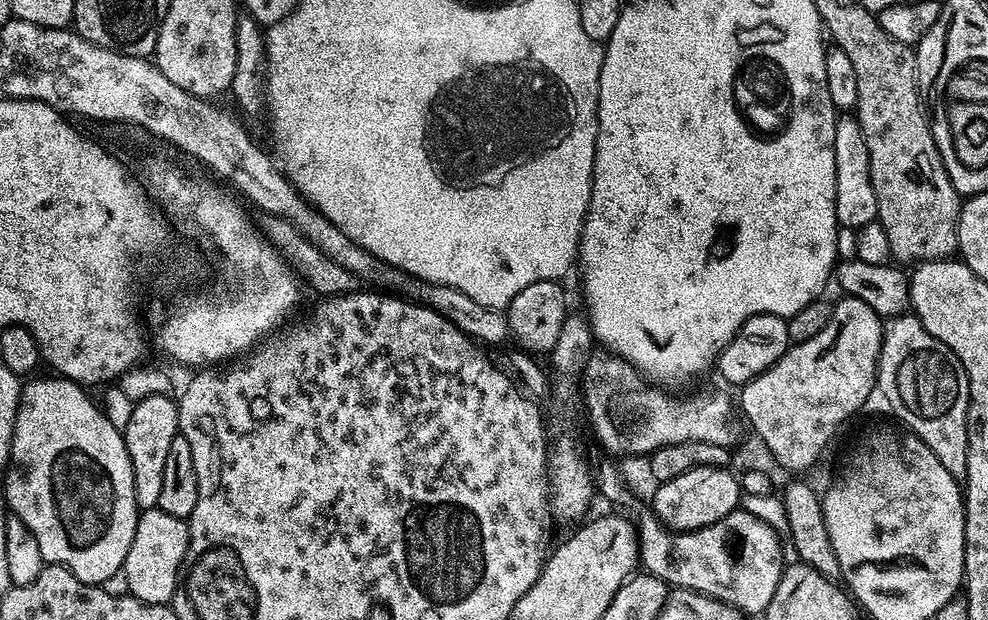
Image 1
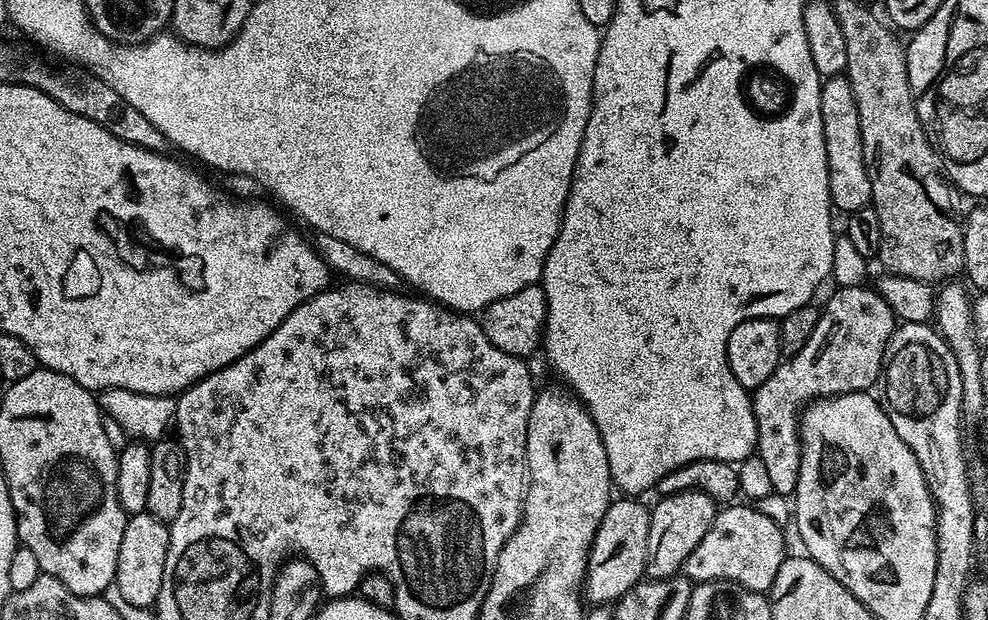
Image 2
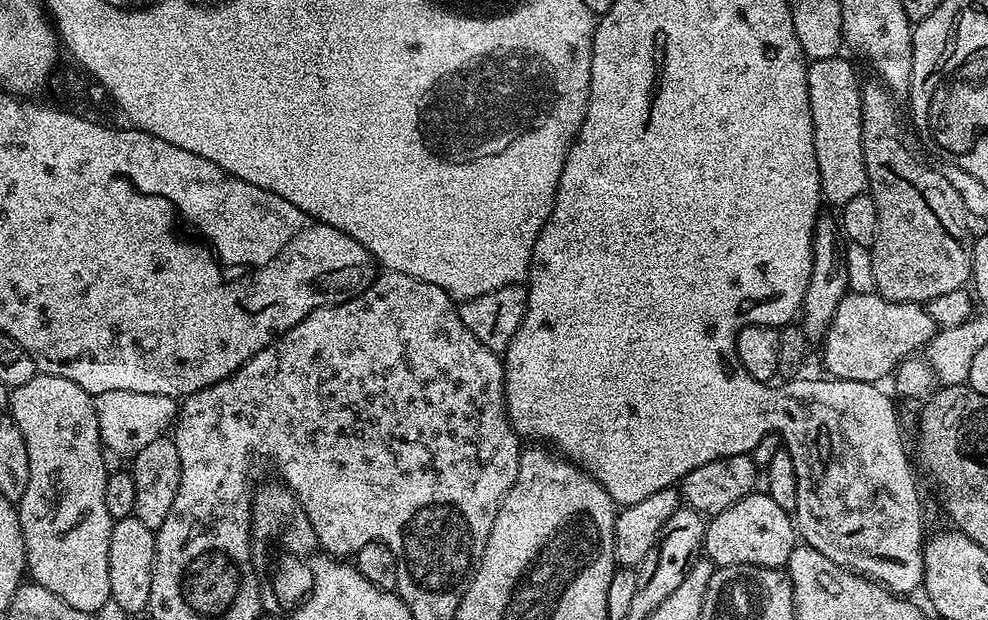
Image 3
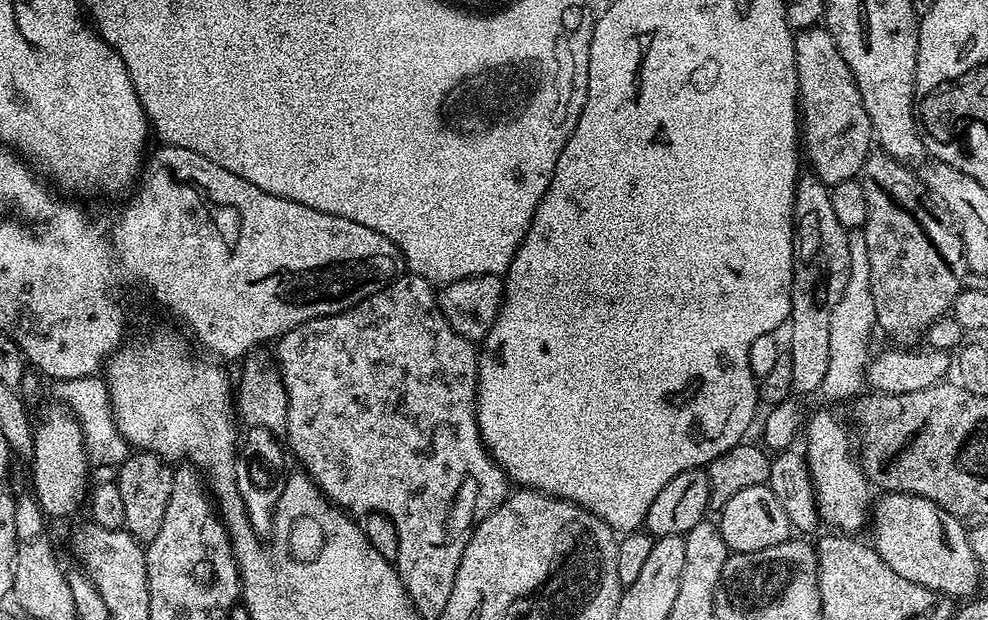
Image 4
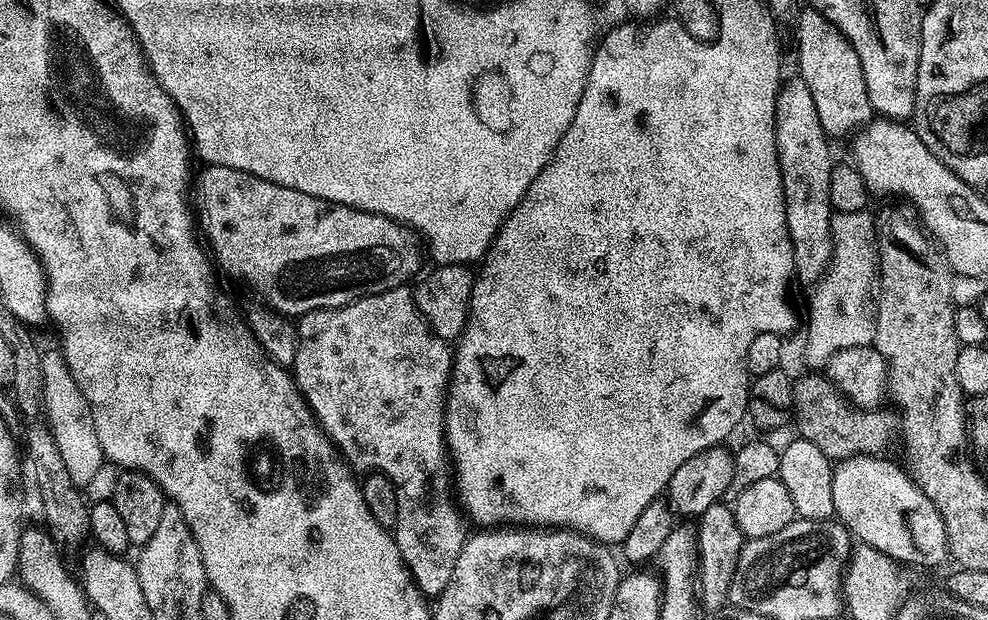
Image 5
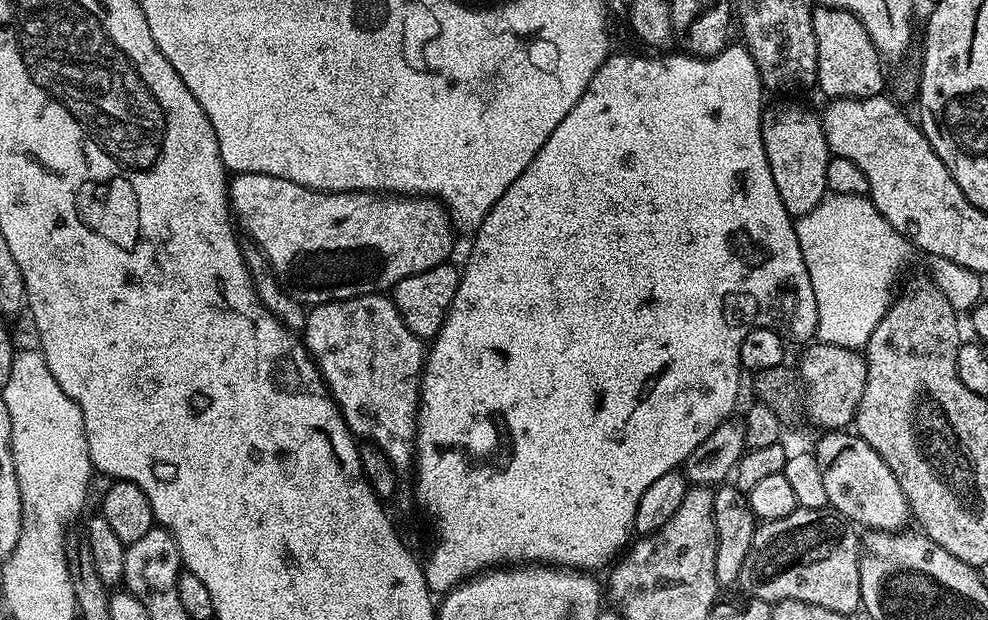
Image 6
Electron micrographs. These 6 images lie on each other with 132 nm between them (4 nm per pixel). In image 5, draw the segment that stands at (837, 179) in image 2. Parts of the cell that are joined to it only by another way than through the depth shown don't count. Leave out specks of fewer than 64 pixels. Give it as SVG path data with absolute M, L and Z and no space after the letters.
M817 8L806 10L796 20L796 64L798 74L806 82L822 130L829 138L848 136L860 131L873 119L870 98L866 94L866 78L862 74L862 62L854 54L854 46L836 29Z

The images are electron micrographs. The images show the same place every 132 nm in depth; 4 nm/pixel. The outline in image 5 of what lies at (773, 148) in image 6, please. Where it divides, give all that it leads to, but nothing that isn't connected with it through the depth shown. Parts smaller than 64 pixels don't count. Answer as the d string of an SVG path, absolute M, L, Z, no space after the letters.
M799 74L788 77L781 83L779 94L776 96L776 145L778 146L779 168L782 174L783 196L786 202L787 232L790 234L791 246L794 250L794 276L800 283L817 285L828 273L833 256L832 238L832 203L830 202L830 174L834 157L830 152L830 140L822 130L815 109L814 98L807 89L806 82Z

